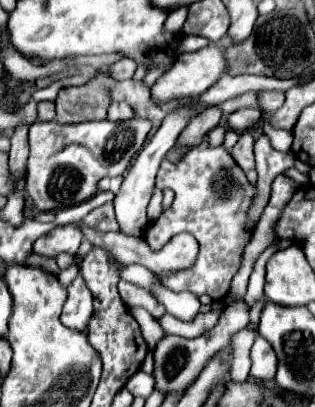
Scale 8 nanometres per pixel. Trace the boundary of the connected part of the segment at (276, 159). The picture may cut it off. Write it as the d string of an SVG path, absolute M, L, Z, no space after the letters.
M262 135L256 143L254 143L254 153L256 153L256 173L258 173L258 181L256 181L256 197L248 209L248 223L246 229L254 231L264 207L268 205L270 199L270 185L274 181L276 175L284 173L286 169L290 169L294 165L294 155L290 153L280 153L276 149L272 149L270 141L266 135Z

